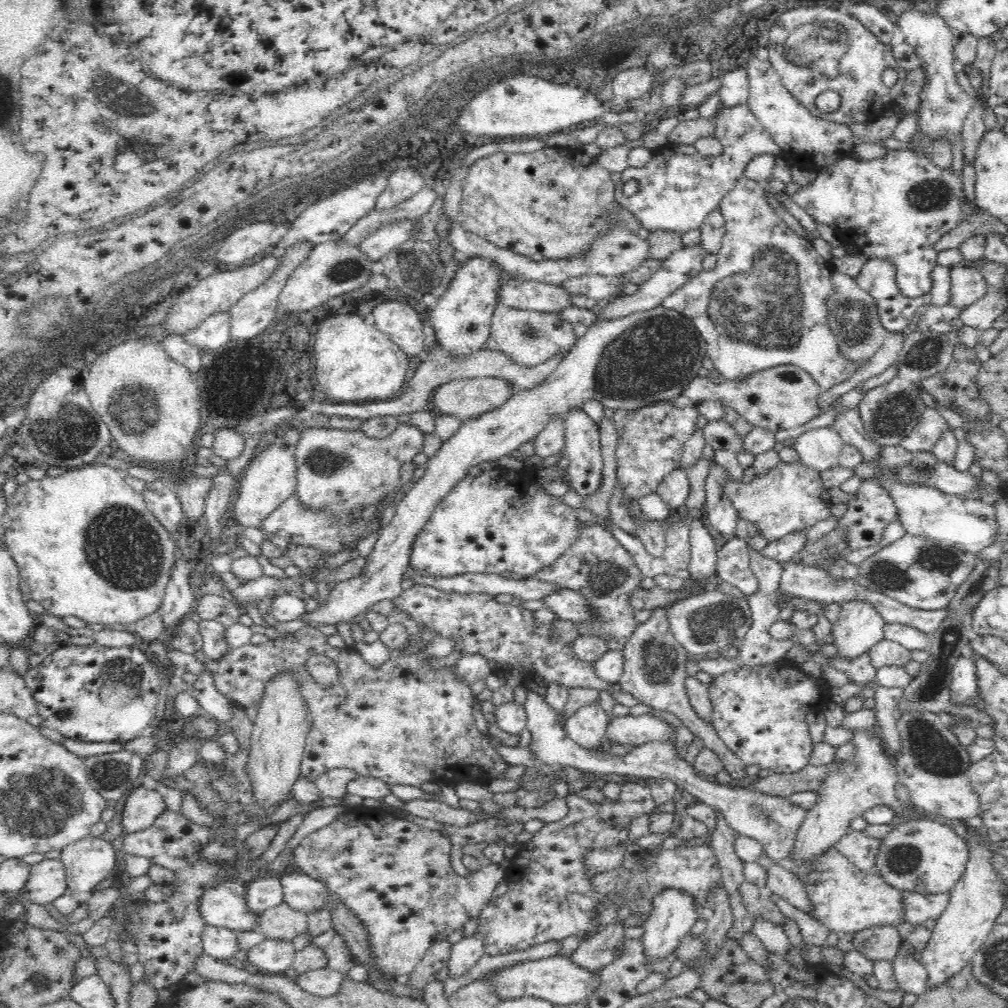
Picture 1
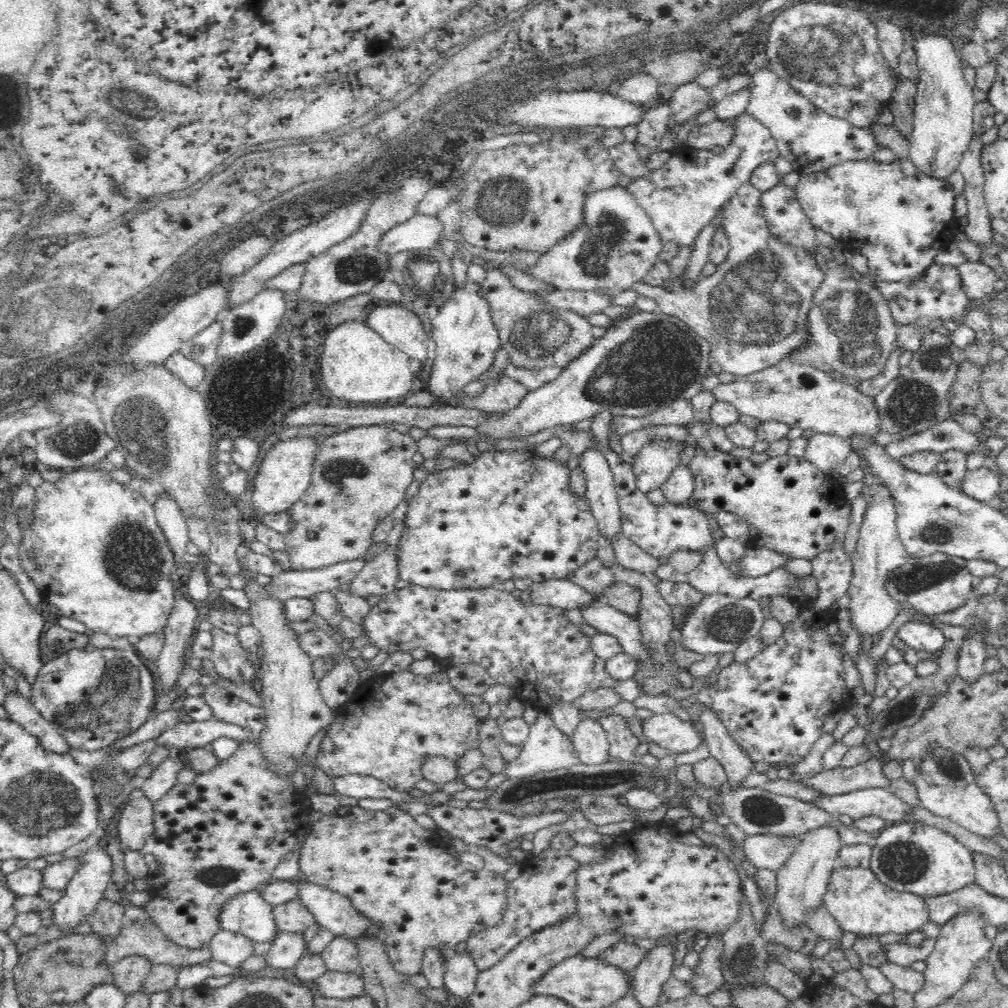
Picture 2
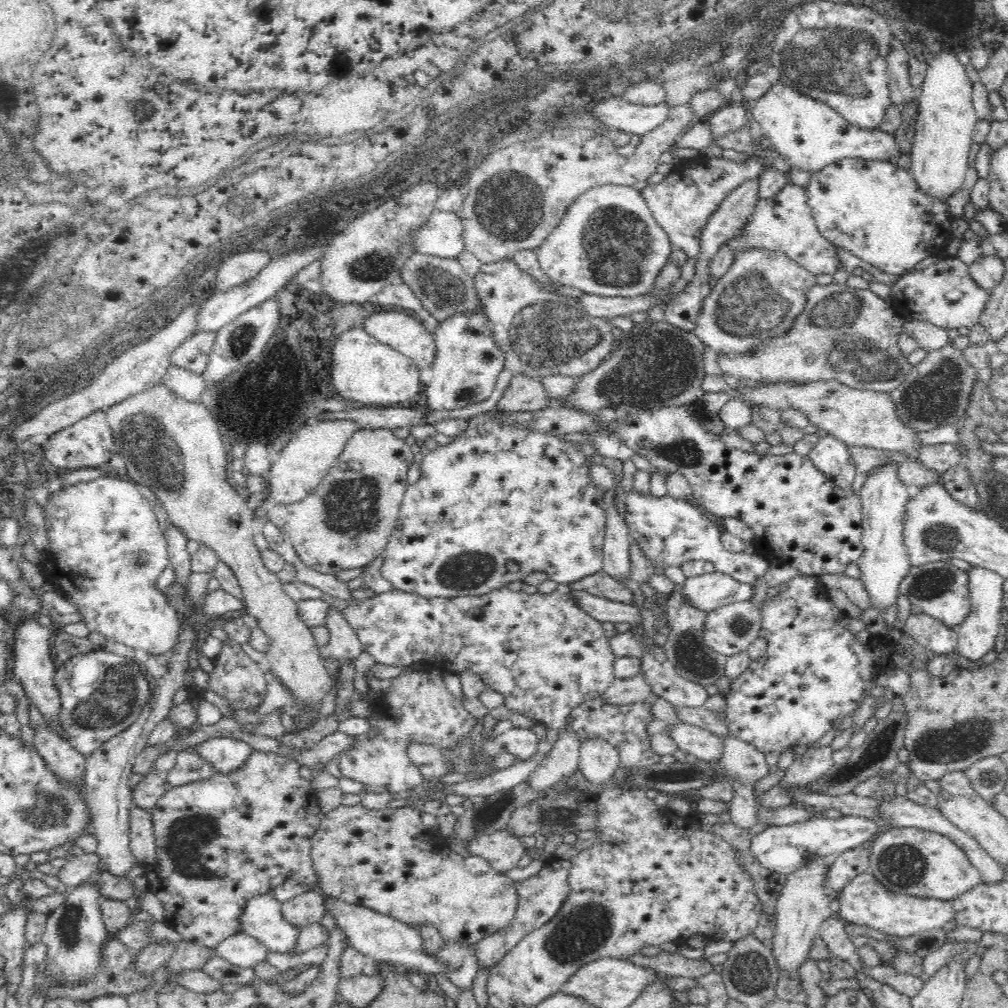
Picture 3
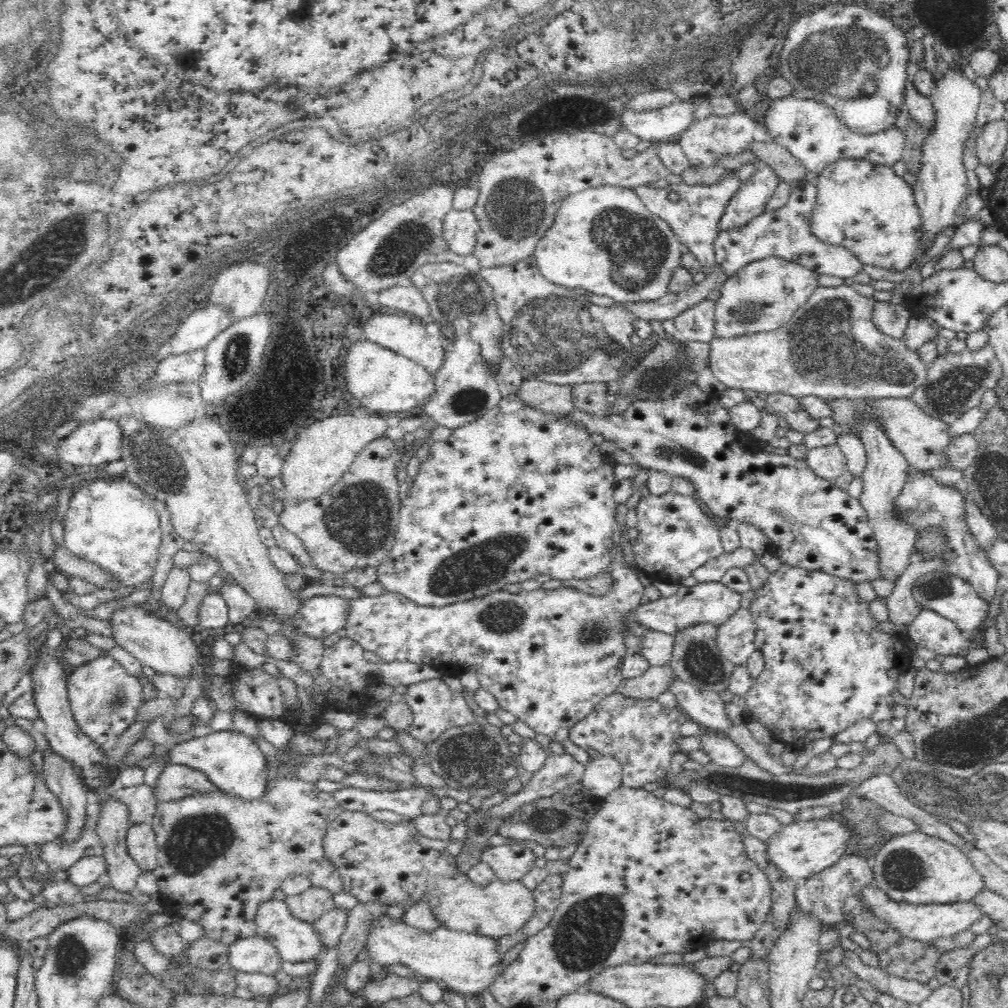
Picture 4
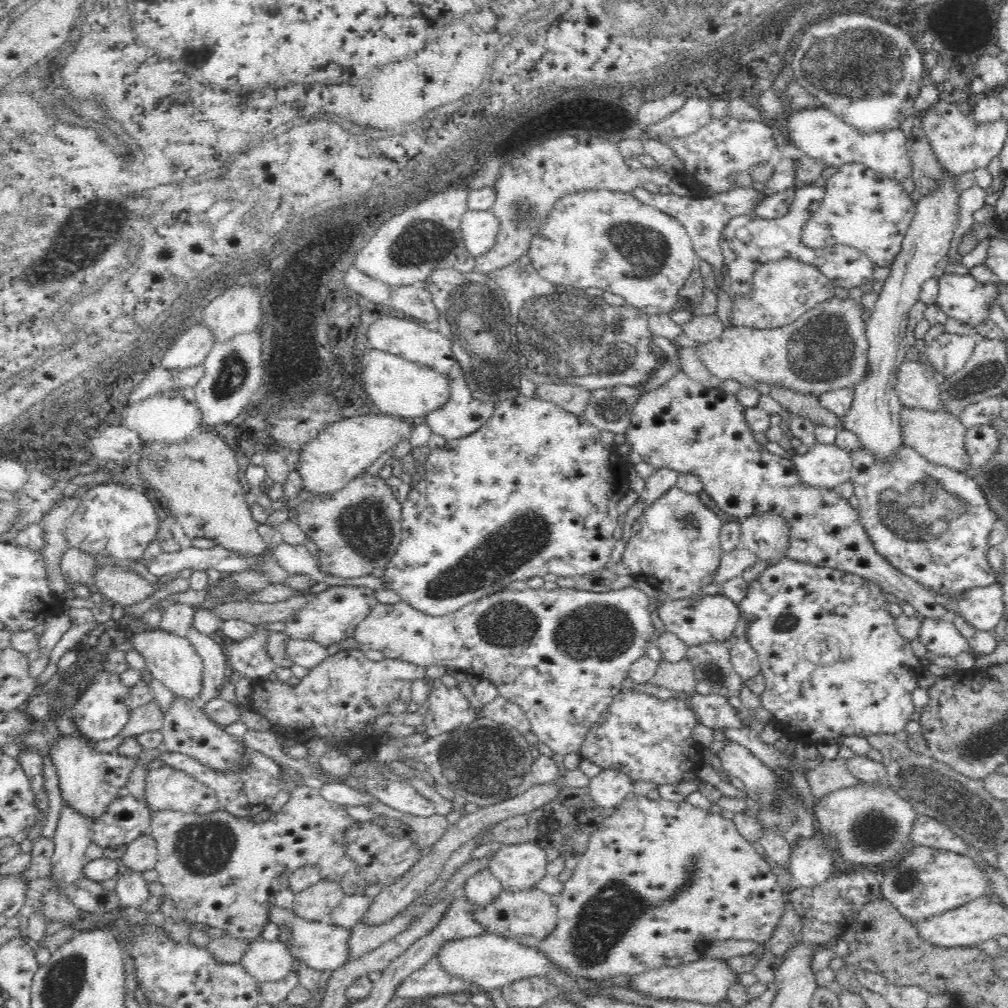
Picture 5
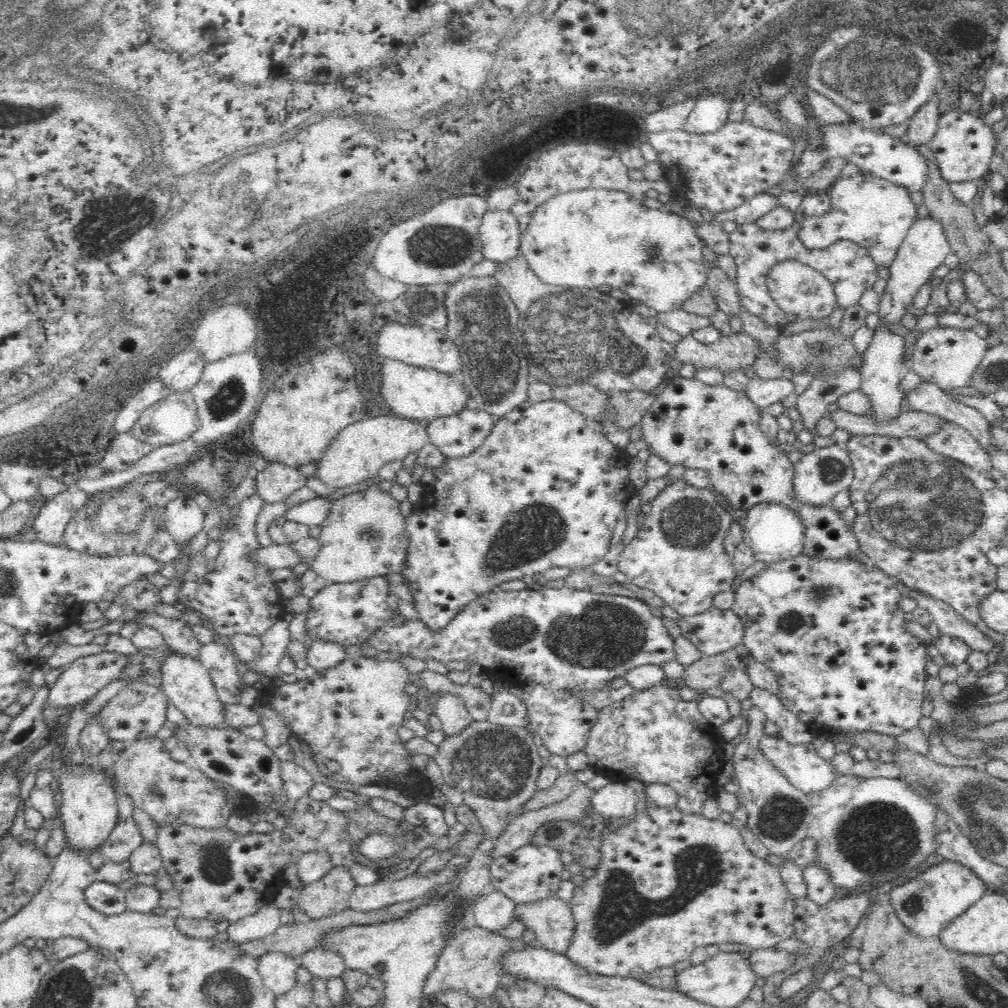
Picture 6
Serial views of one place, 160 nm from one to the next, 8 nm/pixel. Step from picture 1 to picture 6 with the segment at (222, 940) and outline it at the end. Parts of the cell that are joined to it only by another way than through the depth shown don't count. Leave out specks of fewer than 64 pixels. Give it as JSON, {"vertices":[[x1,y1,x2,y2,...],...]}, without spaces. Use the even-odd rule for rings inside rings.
{"vertices":[[271,953,259,958,256,969,265,986,280,995,295,987,298,967,296,959,282,953]]}

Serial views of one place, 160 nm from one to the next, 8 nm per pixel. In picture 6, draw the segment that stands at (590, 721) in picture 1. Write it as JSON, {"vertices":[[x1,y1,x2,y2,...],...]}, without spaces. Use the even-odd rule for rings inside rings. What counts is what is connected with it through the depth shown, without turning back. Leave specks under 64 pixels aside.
{"vertices":[[610,782,600,787,592,796,593,808,606,819,632,818,636,813,636,790,625,782]]}

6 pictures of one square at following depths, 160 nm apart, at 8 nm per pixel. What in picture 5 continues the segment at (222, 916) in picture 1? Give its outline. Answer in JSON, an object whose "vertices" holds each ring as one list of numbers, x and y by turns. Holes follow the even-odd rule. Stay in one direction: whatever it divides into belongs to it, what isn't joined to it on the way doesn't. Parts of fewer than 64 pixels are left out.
{"vertices":[[273,905,268,912,267,922,274,922,278,927,285,925,291,930,292,939,286,942,286,947,291,951,293,960,300,960,306,967,323,972,338,970,348,963,350,936,353,929,340,927,338,925,323,924,320,921,308,921,295,915,290,908,280,908]]}

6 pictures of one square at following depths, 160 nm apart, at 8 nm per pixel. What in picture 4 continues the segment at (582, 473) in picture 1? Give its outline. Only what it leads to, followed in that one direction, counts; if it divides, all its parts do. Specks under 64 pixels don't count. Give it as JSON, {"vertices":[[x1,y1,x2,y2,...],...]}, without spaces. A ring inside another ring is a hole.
{"vertices":[[614,546,612,550,612,562,607,572,610,572,613,583,608,594,604,596,592,596,582,594,576,588,560,587,554,590,544,589,539,587,533,591,525,591,521,589,518,593,510,593,509,591,494,591,486,596,472,600,464,600,456,602,456,604,448,604,448,606,434,607,434,606,420,606,405,596,398,593,384,592,382,595,368,597,360,596,356,599,350,600,350,614,346,618,346,626,344,626,343,634,350,640,357,642,364,651,376,653,380,657,380,663,389,664,394,661,408,661,415,664,428,664,433,668,438,669,443,674,448,674,452,677,457,677,462,674,471,673,481,681,482,688,486,688,496,698,499,707,511,714,514,714,520,721,526,723,534,731,542,736,551,738,552,741,562,742,569,740,570,732,582,720,589,716,594,708,602,703,608,696,617,693,617,689,623,684,624,676,622,675,622,660,626,658,626,640,624,634,629,632,626,618,642,604,642,596,644,596,644,588,646,580,642,578,636,567,628,569,628,565,624,561,624,554,620,546]]}

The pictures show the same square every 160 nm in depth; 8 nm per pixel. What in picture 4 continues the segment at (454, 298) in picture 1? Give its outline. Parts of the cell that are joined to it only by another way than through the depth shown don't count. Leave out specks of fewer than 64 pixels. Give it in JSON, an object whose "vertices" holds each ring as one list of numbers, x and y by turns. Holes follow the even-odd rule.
{"vertices":[[458,317,451,326,455,340,445,342,446,359,442,368,434,374,434,394,424,404,423,414,448,432,474,422,502,398,495,375,487,370,487,364,482,360,481,346,470,340,470,322,466,317]]}

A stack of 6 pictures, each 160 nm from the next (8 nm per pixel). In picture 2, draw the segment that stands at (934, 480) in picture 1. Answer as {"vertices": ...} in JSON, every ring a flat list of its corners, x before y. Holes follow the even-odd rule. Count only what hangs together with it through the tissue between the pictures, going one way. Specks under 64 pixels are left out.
{"vertices":[[983,466,977,470,968,471,960,487,966,495,985,502,994,499,999,494,1002,480,998,472]]}

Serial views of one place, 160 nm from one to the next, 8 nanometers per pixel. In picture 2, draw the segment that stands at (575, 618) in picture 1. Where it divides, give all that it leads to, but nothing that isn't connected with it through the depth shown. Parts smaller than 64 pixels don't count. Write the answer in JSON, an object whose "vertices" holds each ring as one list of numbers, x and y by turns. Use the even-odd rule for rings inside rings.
{"vertices":[[594,600,588,608,580,610,587,624,602,633,616,637,622,645,622,652,636,659,640,665,652,656,642,641,642,631,637,615,629,615,604,602]]}

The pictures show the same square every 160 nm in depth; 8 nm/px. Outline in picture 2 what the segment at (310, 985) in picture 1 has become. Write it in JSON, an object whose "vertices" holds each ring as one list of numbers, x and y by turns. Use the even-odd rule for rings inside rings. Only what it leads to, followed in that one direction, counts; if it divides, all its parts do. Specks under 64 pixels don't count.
{"vertices":[[326,971,311,984,318,995,330,999,358,998,365,992,363,977,354,972]]}

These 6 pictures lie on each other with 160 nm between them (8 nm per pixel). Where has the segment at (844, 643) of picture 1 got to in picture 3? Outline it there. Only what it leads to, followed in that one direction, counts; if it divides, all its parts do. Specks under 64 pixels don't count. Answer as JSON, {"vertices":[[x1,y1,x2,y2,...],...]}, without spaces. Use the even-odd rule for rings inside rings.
{"vertices":[[888,461,884,466,874,468,867,474,868,479,859,493,862,503,862,547,864,547,864,552,857,563,861,570,860,581,864,583,870,595,872,607,879,608,883,612,896,603,900,584,911,568,909,552,902,534,910,496,906,491,906,485,900,483,898,479,899,466,896,461]]}

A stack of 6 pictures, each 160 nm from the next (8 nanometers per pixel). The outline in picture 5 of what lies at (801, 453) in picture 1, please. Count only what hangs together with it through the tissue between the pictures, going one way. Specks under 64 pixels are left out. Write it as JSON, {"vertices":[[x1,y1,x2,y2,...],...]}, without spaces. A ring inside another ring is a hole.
{"vertices":[[816,443,802,455,790,459,796,464,798,477,805,486,834,488,851,480,851,453,833,444]]}

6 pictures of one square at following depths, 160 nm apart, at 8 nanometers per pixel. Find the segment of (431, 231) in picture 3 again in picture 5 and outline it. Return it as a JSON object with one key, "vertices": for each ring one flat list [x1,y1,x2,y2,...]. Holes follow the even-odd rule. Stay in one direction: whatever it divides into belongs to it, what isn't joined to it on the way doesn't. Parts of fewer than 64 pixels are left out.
{"vertices":[[490,209,468,210,465,216,462,216,461,232,464,244,474,259,495,248,500,230,499,221]]}

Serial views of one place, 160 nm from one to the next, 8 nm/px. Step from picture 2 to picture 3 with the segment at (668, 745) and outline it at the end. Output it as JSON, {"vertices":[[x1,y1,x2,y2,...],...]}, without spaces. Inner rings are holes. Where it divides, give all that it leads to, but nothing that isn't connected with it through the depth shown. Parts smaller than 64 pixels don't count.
{"vertices":[[680,722,669,724,666,732,678,745,678,750,694,755,695,760,718,762,724,755,723,738,699,726]]}

